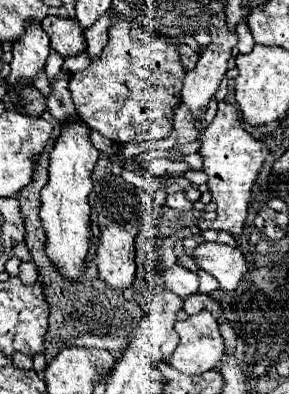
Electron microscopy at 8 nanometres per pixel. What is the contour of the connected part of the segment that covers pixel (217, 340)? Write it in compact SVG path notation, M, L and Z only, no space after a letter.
M209 311L175 323L179 345L169 357L169 365L183 373L203 373L215 369L223 357L223 337L219 323Z

